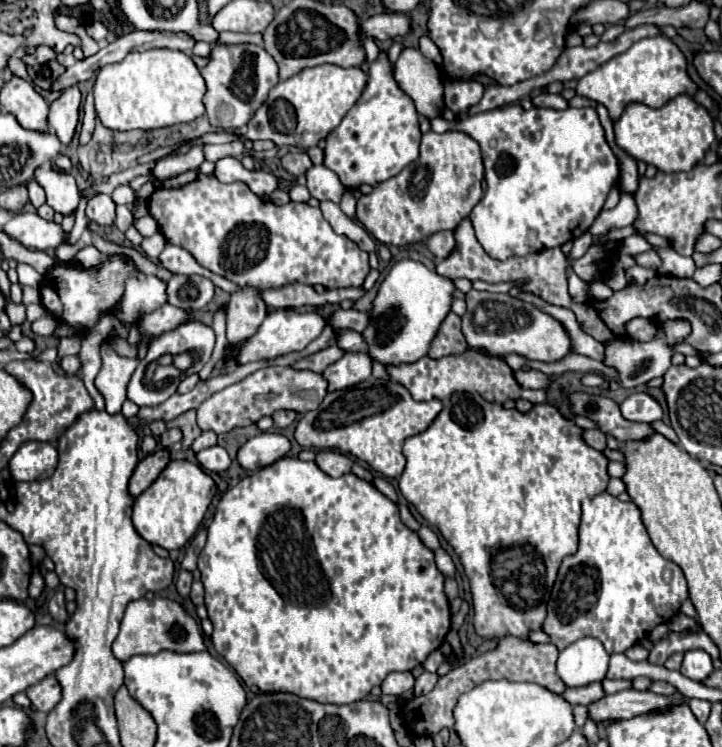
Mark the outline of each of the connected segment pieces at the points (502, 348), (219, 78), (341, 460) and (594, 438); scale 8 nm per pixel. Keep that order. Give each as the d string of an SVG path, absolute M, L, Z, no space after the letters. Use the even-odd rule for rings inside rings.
M471 290L467 292L467 312L463 316L463 336L475 350L483 350L489 356L517 354L527 360L555 362L571 352L569 336L561 322L549 314L537 310L533 304L521 302L509 294L491 294ZM531 324L533 330L531 330Z
M215 44L207 66L201 68L201 76L207 82L207 94L203 98L205 114L211 126L223 130L245 126L267 100L267 92L279 82L275 60L257 44Z
M319 450L317 452L317 458L315 458L315 464L329 476L337 478L337 476L343 476L347 472L351 472L351 466L353 462L341 454L341 452L333 452L333 450Z
M583 430L581 438L595 450L603 450L605 448L605 438L603 434L599 434L599 430Z

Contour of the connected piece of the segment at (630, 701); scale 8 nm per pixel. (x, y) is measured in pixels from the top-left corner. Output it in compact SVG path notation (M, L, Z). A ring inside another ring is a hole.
M633 688L603 696L601 700L587 706L589 718L593 722L605 722L605 720L621 720L621 718L633 718L635 714L647 714L651 710L663 710L663 706L671 706L671 702L685 702L681 694L673 696L661 696L655 692L637 692Z

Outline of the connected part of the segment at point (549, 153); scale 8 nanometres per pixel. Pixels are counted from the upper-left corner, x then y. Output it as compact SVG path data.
M509 104L459 120L433 118L431 126L435 132L461 130L481 146L485 164L485 192L469 218L473 222L477 240L495 260L541 252L575 240L589 230L601 212L609 190L619 186L619 160L607 144L603 126L599 124L593 108L523 110L519 104Z

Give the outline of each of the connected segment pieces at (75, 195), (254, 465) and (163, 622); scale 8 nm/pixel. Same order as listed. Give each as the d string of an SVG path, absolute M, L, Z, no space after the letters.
M47 164L35 172L35 180L45 188L47 204L55 212L59 212L63 216L71 216L77 210L81 194L77 190L75 178L71 174L55 170L53 166Z
M263 432L255 438L249 438L239 450L237 450L237 462L241 468L253 472L263 466L269 466L271 462L279 460L291 450L291 444L285 436Z
M141 598L127 604L119 634L111 650L113 650L113 656L117 656L117 660L125 662L135 654L157 654L161 650L199 652L199 650L205 650L205 642L195 620L177 602L169 598L153 598L153 600Z

